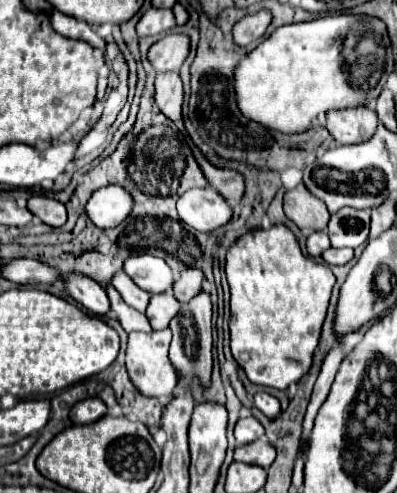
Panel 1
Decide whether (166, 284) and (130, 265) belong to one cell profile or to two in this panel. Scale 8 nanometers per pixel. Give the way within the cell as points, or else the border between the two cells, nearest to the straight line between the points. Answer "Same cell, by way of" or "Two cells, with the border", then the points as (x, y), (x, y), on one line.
Same cell, by way of (150, 266)

